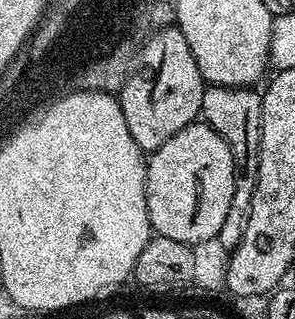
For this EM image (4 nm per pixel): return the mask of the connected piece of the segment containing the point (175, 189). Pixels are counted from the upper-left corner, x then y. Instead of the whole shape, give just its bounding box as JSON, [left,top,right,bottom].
[146,119,236,247]

